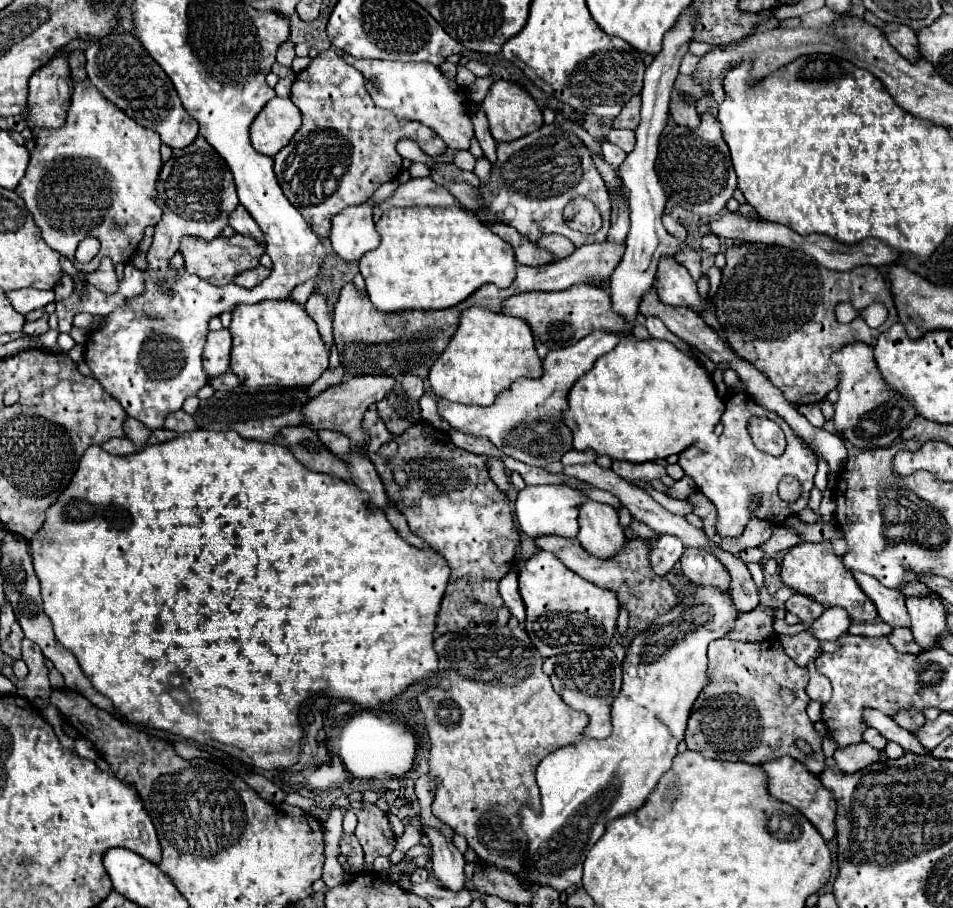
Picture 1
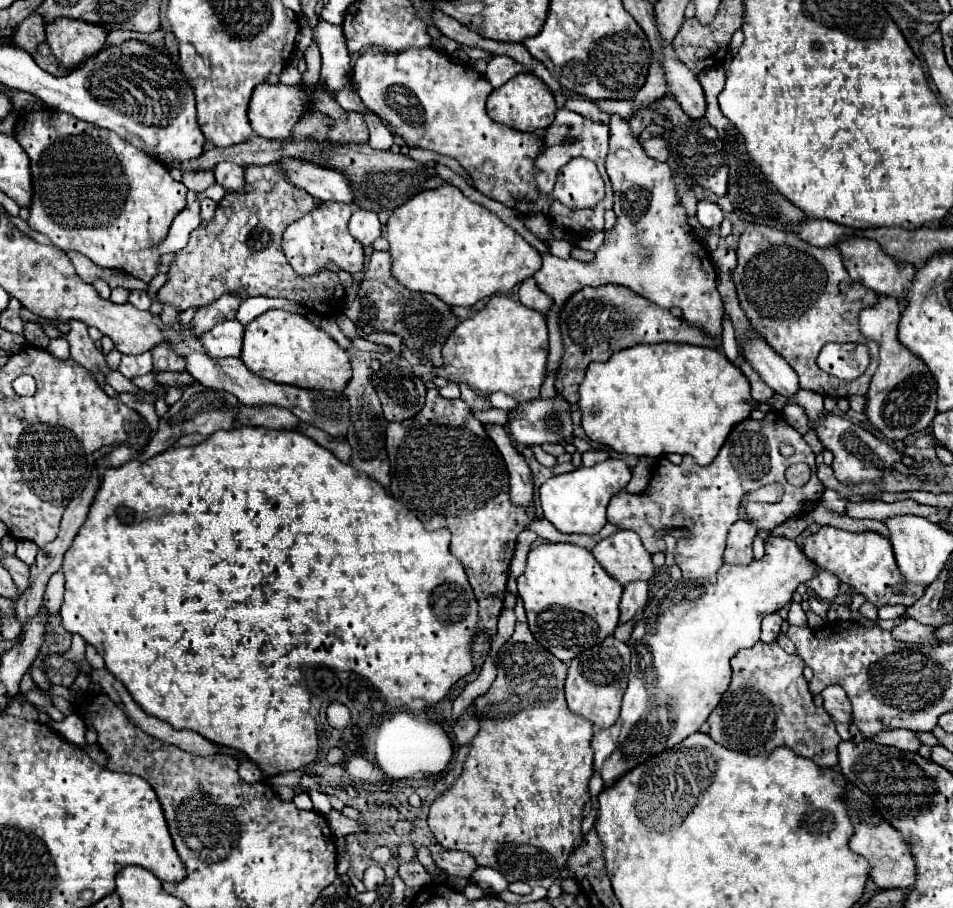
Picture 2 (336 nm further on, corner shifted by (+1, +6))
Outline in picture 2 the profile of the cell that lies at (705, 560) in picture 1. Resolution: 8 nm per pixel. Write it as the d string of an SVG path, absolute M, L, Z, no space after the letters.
M741 514L741 520L737 520L731 530L729 530L729 538L727 538L727 548L725 548L725 562L731 564L749 564L753 560L753 548L751 542L757 534L755 524L749 520L745 514Z

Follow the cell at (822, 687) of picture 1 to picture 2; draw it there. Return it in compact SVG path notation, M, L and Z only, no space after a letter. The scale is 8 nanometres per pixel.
M827 686L821 692L821 696L825 700L825 710L831 714L835 724L849 726L853 716L851 716L851 704L849 704L849 698L847 698L845 690L841 686Z

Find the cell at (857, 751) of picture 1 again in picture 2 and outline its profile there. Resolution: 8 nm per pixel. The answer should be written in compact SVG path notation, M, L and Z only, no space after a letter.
M889 730L887 734L881 732L873 740L879 744L885 744L885 746L895 746L899 750L909 750L909 752L917 752L921 746L917 734L911 730Z

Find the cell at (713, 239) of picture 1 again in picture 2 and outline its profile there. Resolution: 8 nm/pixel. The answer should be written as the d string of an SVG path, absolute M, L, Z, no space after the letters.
M701 198L701 200L697 202L697 220L699 220L705 228L711 228L711 226L715 226L715 224L721 224L723 212L721 212L721 208L719 208L715 202L711 202L711 200L707 200L707 198Z

